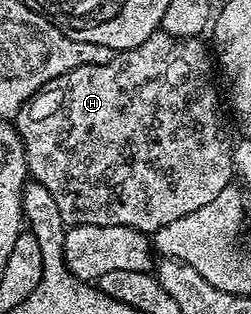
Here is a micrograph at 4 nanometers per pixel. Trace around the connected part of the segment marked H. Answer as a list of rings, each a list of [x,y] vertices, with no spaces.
[[[153,32],[144,42],[140,42],[140,46],[129,48],[127,52],[117,53],[108,62],[103,64],[89,64],[88,66],[80,66],[76,70],[68,70],[68,74],[60,74],[60,78],[56,78],[52,82],[48,82],[41,90],[34,93],[30,97],[28,103],[19,110],[16,117],[16,127],[22,138],[22,145],[26,150],[26,165],[31,177],[37,183],[44,186],[44,190],[48,190],[48,194],[52,194],[52,208],[57,212],[63,225],[73,226],[76,224],[91,224],[92,226],[128,226],[135,228],[147,234],[159,232],[164,226],[168,226],[168,222],[176,222],[176,218],[184,218],[184,214],[192,214],[192,210],[200,210],[200,206],[208,206],[208,202],[212,202],[212,198],[216,198],[216,194],[220,194],[220,190],[231,187],[232,181],[235,179],[234,170],[234,149],[235,145],[230,144],[230,132],[226,129],[226,120],[222,117],[222,104],[218,101],[218,88],[214,85],[214,72],[216,76],[216,68],[212,63],[212,52],[209,47],[202,45],[203,41],[198,38],[179,38],[177,36],[169,36],[167,32]]]

